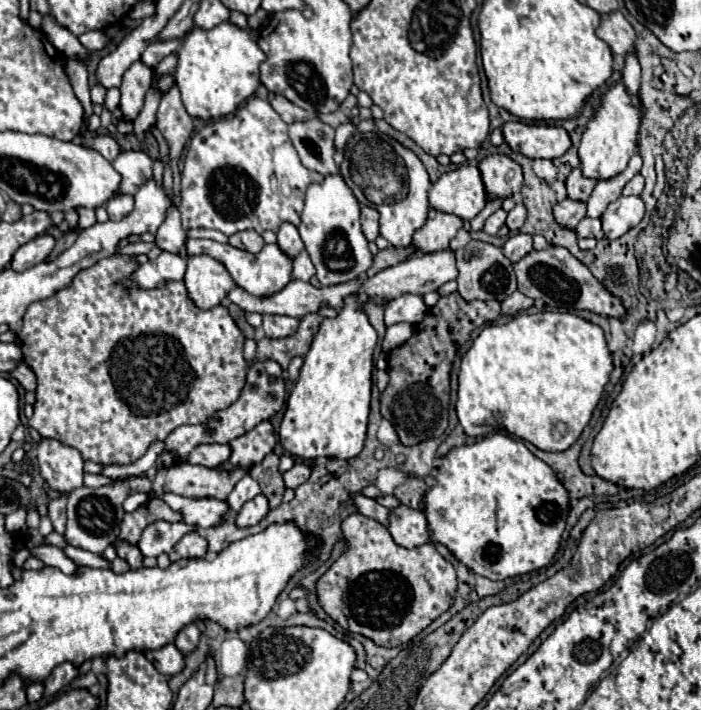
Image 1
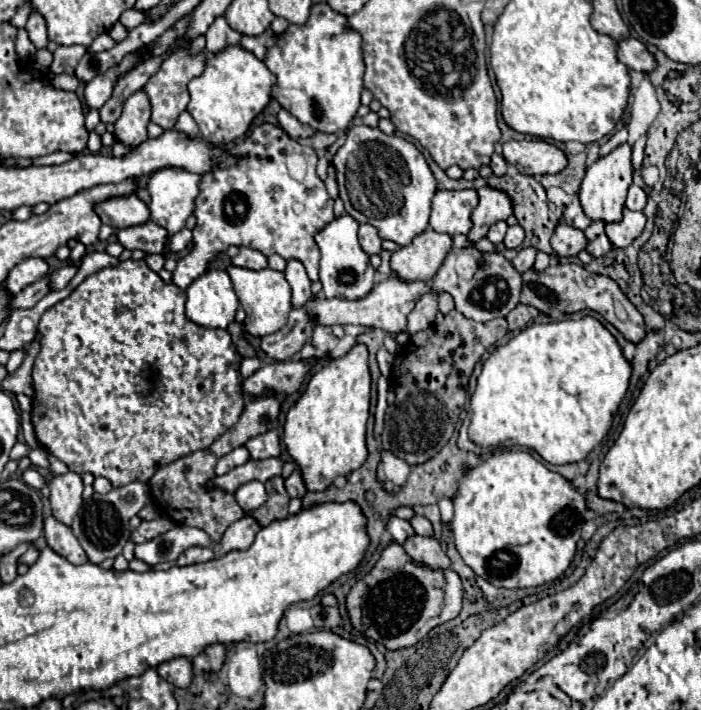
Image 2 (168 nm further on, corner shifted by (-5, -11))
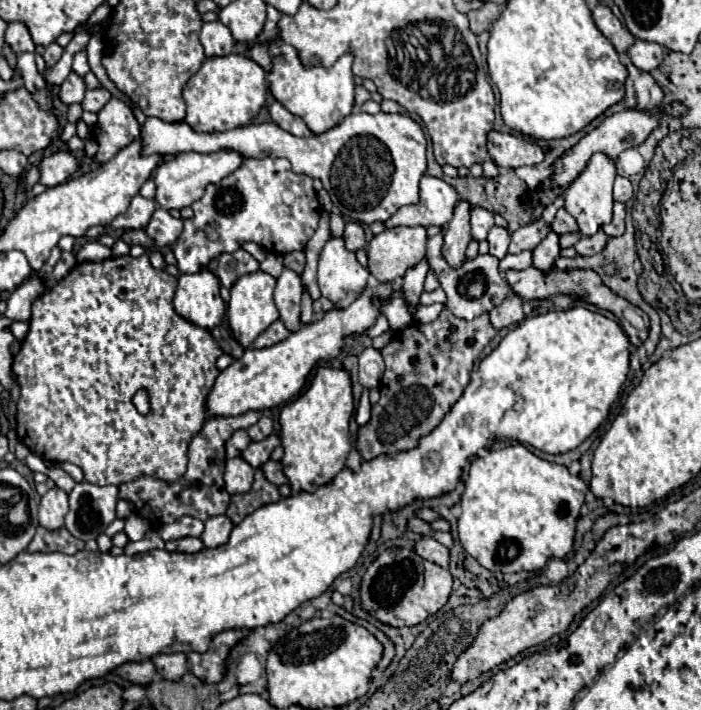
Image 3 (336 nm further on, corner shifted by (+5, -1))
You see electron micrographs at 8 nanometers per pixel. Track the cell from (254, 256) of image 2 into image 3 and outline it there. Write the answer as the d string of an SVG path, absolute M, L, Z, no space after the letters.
M235 250L231 254L221 254L219 256L219 268L217 268L217 276L221 278L221 284L225 288L233 286L233 282L241 276L241 274L249 274L253 270L259 268L259 262L245 250Z

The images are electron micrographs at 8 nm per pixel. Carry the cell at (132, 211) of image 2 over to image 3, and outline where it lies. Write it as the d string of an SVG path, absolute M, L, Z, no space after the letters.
M137 194L137 196L133 196L127 212L119 214L119 216L111 222L111 226L117 228L117 230L119 230L119 228L125 228L125 230L127 230L127 228L145 228L155 208L157 208L157 206L153 206L153 200L147 200L147 198L143 198L143 196Z

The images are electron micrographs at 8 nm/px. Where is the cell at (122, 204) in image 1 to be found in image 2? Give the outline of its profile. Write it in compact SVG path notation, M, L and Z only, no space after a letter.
M149 220L139 226L117 230L117 240L123 248L143 250L147 256L151 256L151 254L167 252L169 236L167 236L167 232L163 232L163 228L159 228L159 224Z

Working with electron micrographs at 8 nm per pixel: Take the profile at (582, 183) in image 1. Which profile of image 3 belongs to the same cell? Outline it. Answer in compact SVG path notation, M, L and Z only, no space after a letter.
M559 208L555 220L551 222L551 228L557 234L567 234L567 232L575 232L577 230L577 222L575 222L575 218L565 208Z

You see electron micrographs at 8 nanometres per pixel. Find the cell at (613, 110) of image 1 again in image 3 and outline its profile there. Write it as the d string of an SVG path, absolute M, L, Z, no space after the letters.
M593 154L583 172L569 184L565 190L565 208L579 224L579 230L583 236L595 234L605 222L611 220L611 208L613 208L613 180L615 180L615 160L611 160L607 154Z

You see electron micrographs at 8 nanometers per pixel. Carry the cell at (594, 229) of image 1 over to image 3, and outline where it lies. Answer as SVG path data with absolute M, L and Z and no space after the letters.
M597 230L597 234L593 234L593 236L583 236L575 244L575 250L581 256L593 256L593 254L597 254L597 252L603 250L603 246L607 244L607 240L609 240L609 236L603 230Z

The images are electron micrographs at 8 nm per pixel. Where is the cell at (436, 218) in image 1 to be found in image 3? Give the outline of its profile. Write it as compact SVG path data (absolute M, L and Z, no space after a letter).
M425 226L387 228L367 244L369 272L379 282L401 280L409 268L425 258L427 240Z

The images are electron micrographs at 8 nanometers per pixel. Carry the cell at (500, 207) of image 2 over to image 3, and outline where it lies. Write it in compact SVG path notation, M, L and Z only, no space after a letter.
M459 200L455 206L453 220L447 226L445 232L445 258L453 262L453 266L461 266L465 260L465 248L471 242L471 226L469 226L469 214L473 204L467 200Z

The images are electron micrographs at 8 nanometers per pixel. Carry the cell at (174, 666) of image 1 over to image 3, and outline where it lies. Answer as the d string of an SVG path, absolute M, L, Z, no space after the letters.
M157 654L151 658L157 672L167 680L179 680L187 672L187 658L185 654Z

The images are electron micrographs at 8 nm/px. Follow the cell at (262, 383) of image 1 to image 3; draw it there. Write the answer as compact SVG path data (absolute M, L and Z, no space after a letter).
M249 410L241 416L213 416L205 422L203 430L191 440L189 444L189 464L187 472L175 480L175 482L165 482L153 476L141 476L135 478L127 484L119 486L119 498L131 500L135 504L135 512L143 518L147 518L153 528L159 528L161 524L169 524L181 516L193 516L199 520L207 520L217 514L225 514L229 506L229 494L223 490L223 470L225 470L225 440L235 432L235 430L247 430L251 424L255 424L263 412L259 410Z

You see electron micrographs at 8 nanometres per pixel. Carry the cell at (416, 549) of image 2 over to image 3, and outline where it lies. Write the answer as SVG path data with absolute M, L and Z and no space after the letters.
M423 536L421 540L417 540L415 542L415 552L421 558L425 558L429 562L435 562L435 564L439 564L443 568L447 568L447 564L449 564L449 548L445 548L443 544L439 544L431 536Z

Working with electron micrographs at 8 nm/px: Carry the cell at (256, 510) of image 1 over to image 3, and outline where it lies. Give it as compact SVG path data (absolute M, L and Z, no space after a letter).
M211 516L205 522L205 532L201 534L201 540L207 548L217 548L229 542L231 530L233 530L233 522L229 516Z

